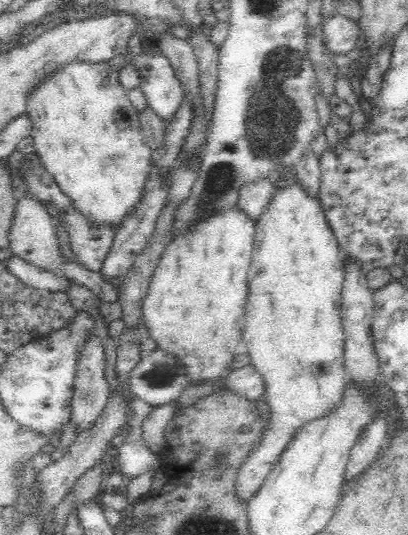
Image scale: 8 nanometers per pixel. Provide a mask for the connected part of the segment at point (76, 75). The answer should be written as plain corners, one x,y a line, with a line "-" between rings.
73,59
57,65
24,98
24,114
32,122
30,136
47,172
92,224
110,224
116,230
125,212
141,198
151,168
152,149
141,132
138,112
127,97
128,91
119,79
119,71
109,64

